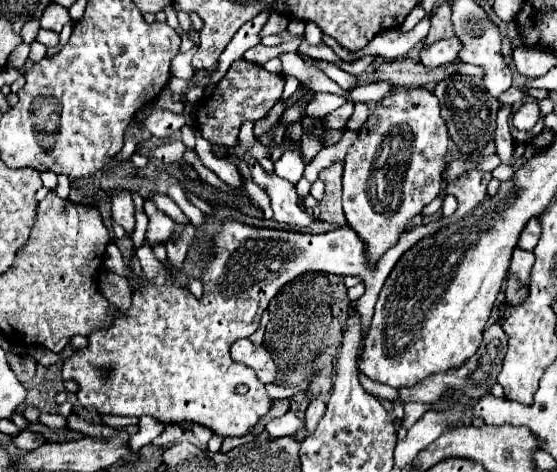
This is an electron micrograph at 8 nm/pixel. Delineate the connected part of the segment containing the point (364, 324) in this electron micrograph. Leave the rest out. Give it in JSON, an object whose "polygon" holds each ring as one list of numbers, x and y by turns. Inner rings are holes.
{"polygon":[[478,170,460,176,452,190,458,198,458,210,448,218,438,218,438,222,404,230,394,248,388,248,372,268,368,268,368,260,364,260,364,242,360,242,360,236,348,226,338,226,324,234,306,234,280,228,256,228,228,218,212,238,212,258,202,266,204,296,198,300,188,288,174,280,168,268,154,256,152,248,144,244,136,250,136,256,144,266,144,274,148,274,148,284,134,290,128,312,116,310,110,326,90,332,88,346,78,348,76,354,64,360,64,380,78,384,76,396,80,406,98,416,152,416,162,424,194,422,220,436,244,436,256,426,258,418,268,412,272,400,264,384,256,378,256,372,230,358,230,346,238,338,248,338,258,330,256,324,260,324,260,316,278,290,306,272,360,276,366,290,356,301,362,350,378,292,396,262,416,240,472,212,484,200,490,178,492,174],[240,384,248,386,244,396,236,392]]}

